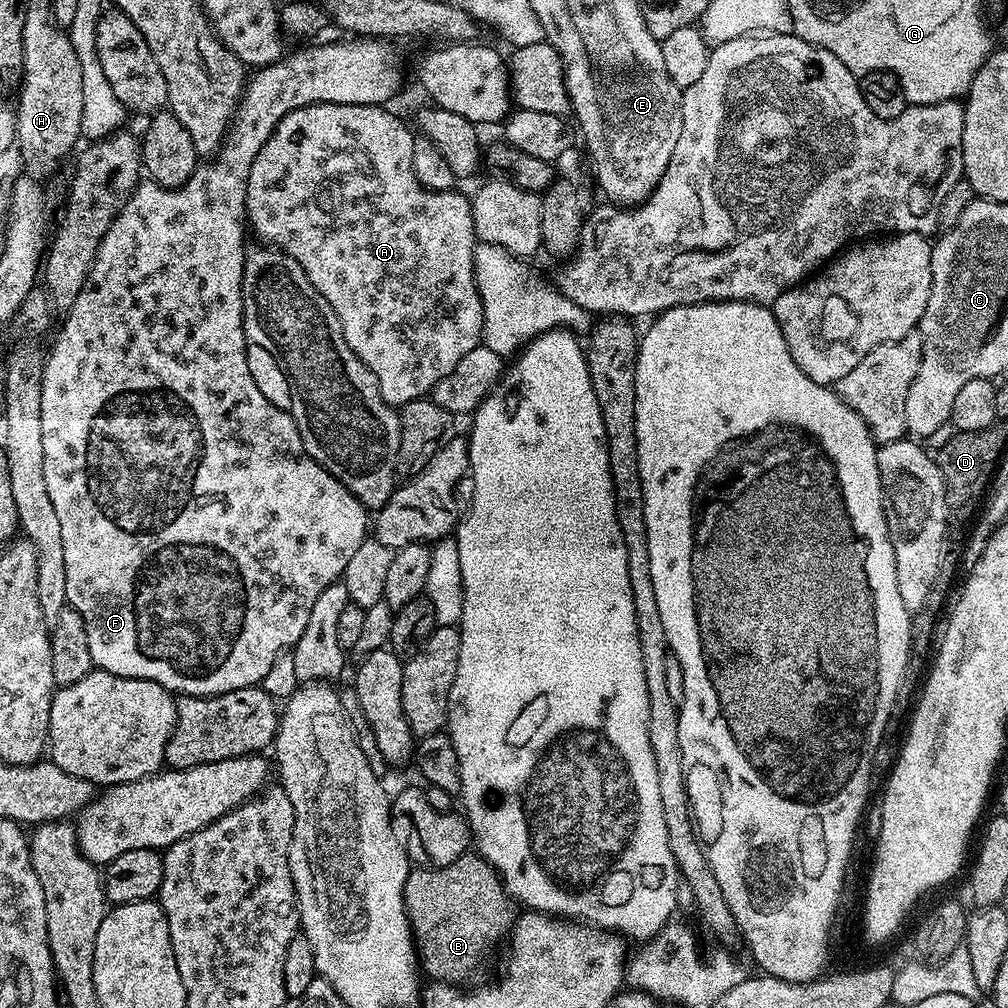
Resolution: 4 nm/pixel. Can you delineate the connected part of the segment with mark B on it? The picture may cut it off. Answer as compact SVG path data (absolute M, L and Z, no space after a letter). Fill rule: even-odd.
M479 854L459 856L450 862L450 866L423 867L413 867L409 871L404 887L404 909L408 915L408 925L412 927L412 942L416 945L418 964L429 981L460 986L463 980L470 979L479 970L488 951L511 933L512 925L518 919L518 908L504 888L500 875Z

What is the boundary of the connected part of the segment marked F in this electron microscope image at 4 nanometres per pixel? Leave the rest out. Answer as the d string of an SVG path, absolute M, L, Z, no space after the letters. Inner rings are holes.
M375 38L340 39L344 40L336 40L333 44L320 44L324 42L316 42L311 46L301 47L304 48L301 52L296 52L293 56L291 54L285 55L283 58L273 62L273 64L267 64L265 68L259 69L253 75L256 77L253 80L251 77L244 85L244 92L240 96L240 102L236 106L236 112L232 115L230 131L225 136L224 143L221 144L218 155L211 162L208 162L213 162L213 164L208 164L205 168L204 165L197 166L192 172L192 177L181 188L164 188L149 179L138 183L136 188L129 194L128 200L125 201L117 215L113 218L111 226L109 226L101 238L84 288L78 294L72 308L63 317L64 325L61 326L60 333L57 334L56 341L52 344L52 349L49 350L48 348L46 352L44 373L42 374L42 470L46 470L46 494L50 494L50 502L54 502L54 511L58 514L58 523L62 526L62 555L66 558L67 607L73 608L82 618L82 622L86 626L86 642L90 642L90 658L93 665L99 671L118 674L119 676L134 678L135 680L158 682L158 686L162 686L166 691L175 694L177 697L217 696L218 694L226 694L234 690L242 690L243 688L259 685L266 678L266 674L269 673L270 668L274 666L275 660L283 657L285 653L295 648L298 638L302 638L302 630L306 630L306 622L310 619L310 610L314 610L314 602L318 602L318 597L322 594L322 590L326 590L326 586L337 583L343 577L346 570L346 562L350 562L351 556L358 551L358 546L362 546L362 542L370 532L369 509L364 508L362 502L358 502L358 498L354 498L354 494L350 494L350 490L346 490L346 486L342 486L342 482L338 482L338 478L334 478L317 460L310 458L310 454L302 442L302 434L298 434L298 426L291 414L273 406L266 398L266 394L262 394L262 390L258 390L258 382L254 382L254 378L250 374L248 359L246 358L244 307L242 306L242 274L244 273L244 258L246 255L246 247L244 248L244 228L246 232L244 219L246 209L244 203L246 202L246 189L248 189L248 179L250 178L250 166L254 162L254 158L258 158L258 150L262 150L262 146L266 146L270 134L274 134L278 122L282 122L282 118L286 118L286 114L290 114L302 106L310 106L311 104L378 104L384 106L389 103L387 100L399 90L400 83L404 80L404 72L400 69L400 56L396 53L397 45L395 43ZM96 418L98 418L98 426L94 426L90 422L90 420L96 420ZM94 432L102 432L102 444L100 444L100 448L102 448L102 454L108 454L108 456L102 458L104 460L104 464L102 464L102 468L104 468L102 476L108 474L106 476L108 482L110 482L108 486L112 488L112 492L108 490L108 494L104 498L108 498L108 502L114 500L114 506L116 506L116 510L112 510L112 512L108 510L106 512L110 516L110 520L104 520L100 514L94 514L92 518L78 518L78 516L70 514L64 494L58 494L58 488L66 486L64 480L68 478L68 470L70 470L70 464L72 464L70 462L72 460L70 458L70 450L74 446L82 446L84 438L88 434L94 434Z

